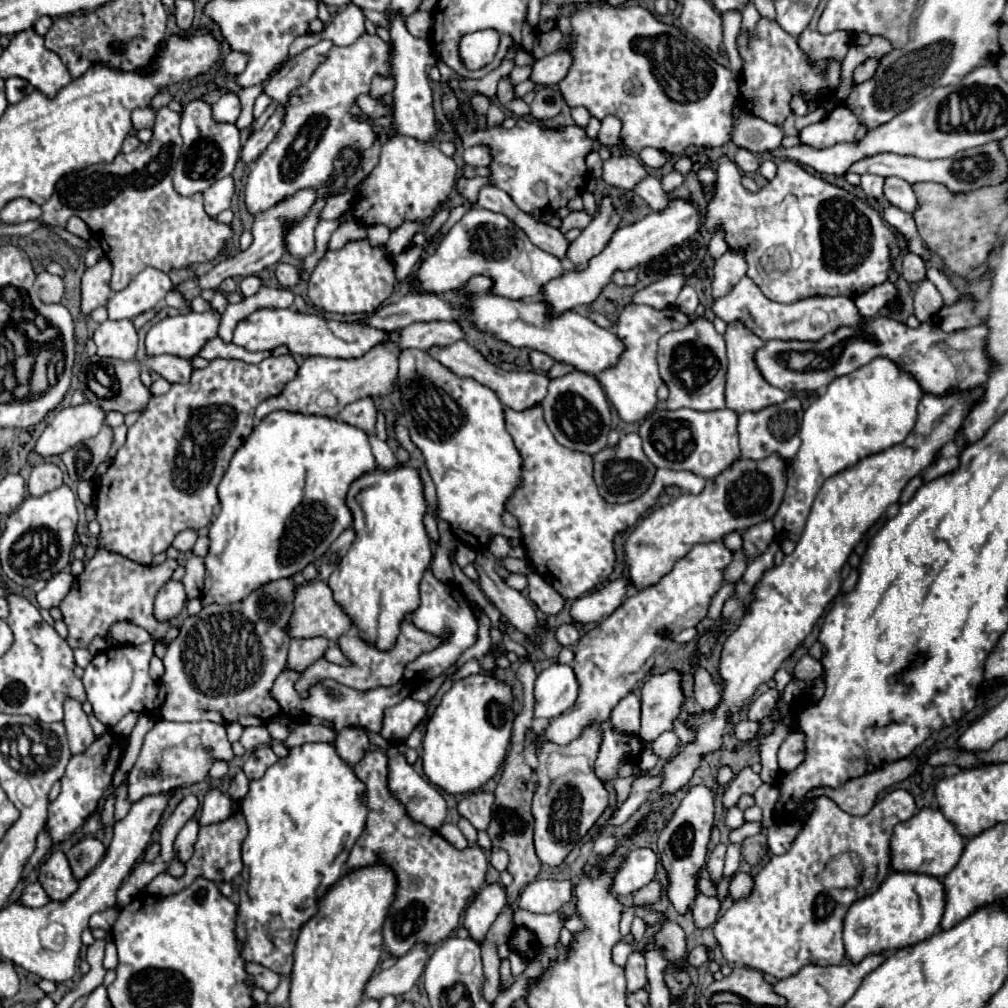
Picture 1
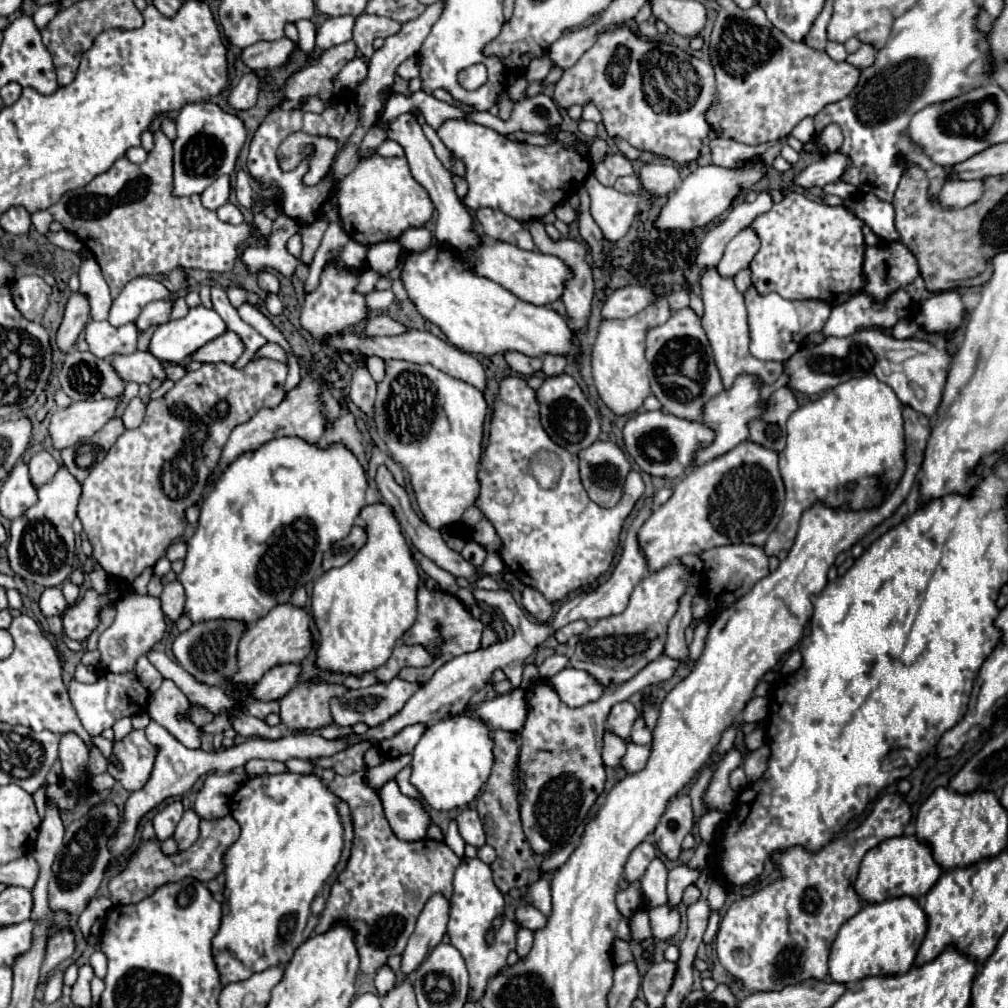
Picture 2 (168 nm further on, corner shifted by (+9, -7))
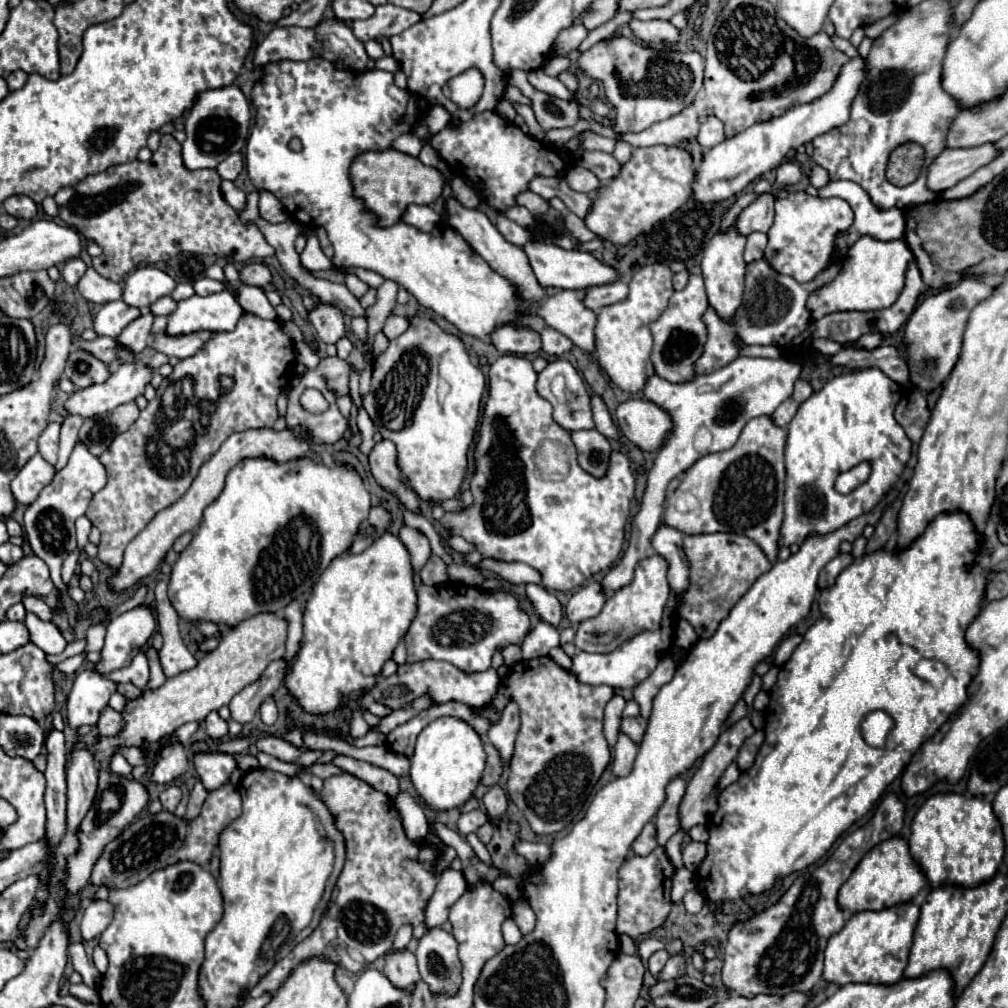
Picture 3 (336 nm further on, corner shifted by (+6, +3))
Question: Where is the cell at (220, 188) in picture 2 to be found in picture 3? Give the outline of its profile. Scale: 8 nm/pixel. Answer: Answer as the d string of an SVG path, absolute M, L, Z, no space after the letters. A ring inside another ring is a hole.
M231 153L225 161L221 161L221 165L217 167L217 173L219 173L221 179L235 181L235 177L241 173L241 169L243 169L243 155Z

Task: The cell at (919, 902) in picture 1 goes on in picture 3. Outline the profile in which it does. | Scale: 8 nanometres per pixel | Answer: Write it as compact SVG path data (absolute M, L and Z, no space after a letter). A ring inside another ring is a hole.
M901 903L891 909L863 911L853 915L827 943L823 979L835 985L861 981L881 981L881 985L893 985L893 981L901 981L917 921L919 907L915 903Z

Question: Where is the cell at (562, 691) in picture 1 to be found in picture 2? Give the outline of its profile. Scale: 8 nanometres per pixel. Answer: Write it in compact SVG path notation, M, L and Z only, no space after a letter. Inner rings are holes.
M574 667L562 669L554 677L546 679L546 683L558 691L558 697L568 707L582 707L604 693L604 687L598 681L594 681L586 671L578 671Z

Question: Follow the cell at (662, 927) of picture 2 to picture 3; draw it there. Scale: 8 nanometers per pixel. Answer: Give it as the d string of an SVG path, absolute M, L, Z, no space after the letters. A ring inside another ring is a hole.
M677 869L675 877L673 877L673 889L671 889L671 899L673 903L681 901L683 895L689 891L689 889L697 889L697 879L695 875L689 871L689 869Z

